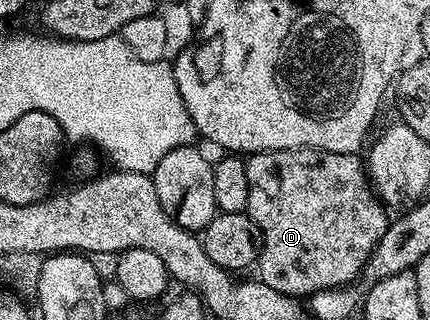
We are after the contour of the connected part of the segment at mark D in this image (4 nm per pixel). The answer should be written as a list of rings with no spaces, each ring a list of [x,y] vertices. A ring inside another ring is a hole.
[[[283,148],[273,152],[254,152],[246,160],[246,182],[250,182],[250,198],[246,211],[260,231],[260,259],[258,261],[260,272],[258,272],[258,279],[266,282],[266,286],[271,286],[272,289],[287,296],[307,298],[313,296],[315,292],[351,285],[355,281],[352,279],[355,276],[357,279],[363,273],[370,254],[378,246],[382,234],[386,234],[390,223],[389,209],[372,191],[365,161],[356,154],[334,154],[333,152],[323,152],[317,148]]]

